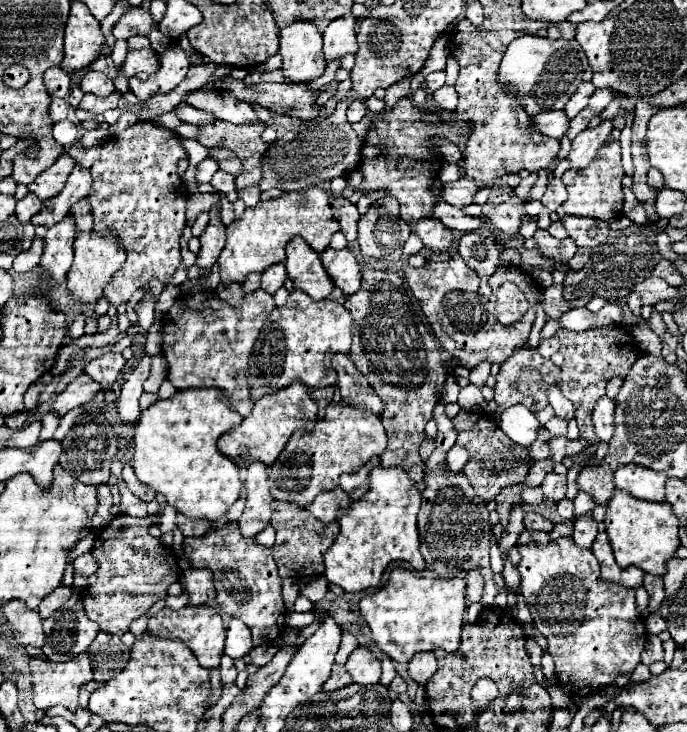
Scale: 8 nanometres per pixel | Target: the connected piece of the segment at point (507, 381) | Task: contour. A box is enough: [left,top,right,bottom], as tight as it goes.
[494,347,560,411]

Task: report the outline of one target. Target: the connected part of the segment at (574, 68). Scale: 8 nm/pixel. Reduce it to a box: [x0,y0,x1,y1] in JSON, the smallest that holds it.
[500,35,588,117]

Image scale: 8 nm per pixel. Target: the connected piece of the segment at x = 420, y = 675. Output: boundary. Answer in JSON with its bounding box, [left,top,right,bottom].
[408,653,438,685]

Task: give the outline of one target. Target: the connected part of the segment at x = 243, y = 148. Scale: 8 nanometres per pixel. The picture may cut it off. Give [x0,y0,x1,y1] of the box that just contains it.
[198,119,270,189]

